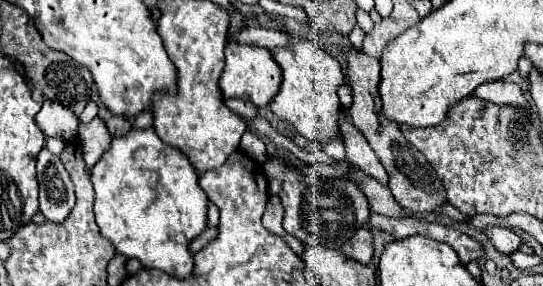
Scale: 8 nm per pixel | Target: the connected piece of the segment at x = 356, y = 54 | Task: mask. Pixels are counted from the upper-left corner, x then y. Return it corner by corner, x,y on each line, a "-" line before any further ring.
345,49
347,51
347,63
349,63
349,85
353,87
353,105
349,109
353,125
363,133
369,147
375,151
379,161
383,163
387,175
389,175
389,189
395,197
395,201
415,215
429,215
441,209
449,203
445,195
445,187
431,165
427,165
427,159
421,155
421,151
413,151
413,145
403,137
401,129
395,123
389,123
389,119
381,119
381,99
377,99
377,83
381,81
381,65
377,59
365,55
357,49

